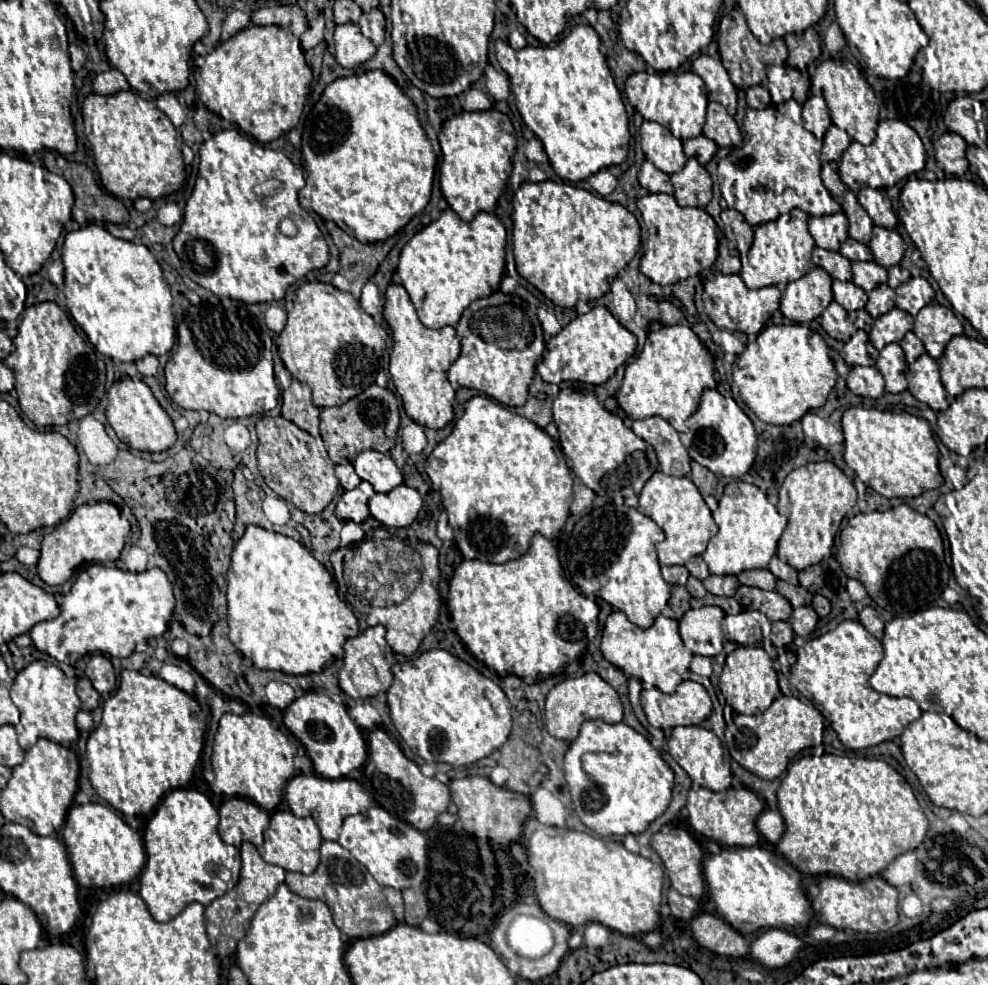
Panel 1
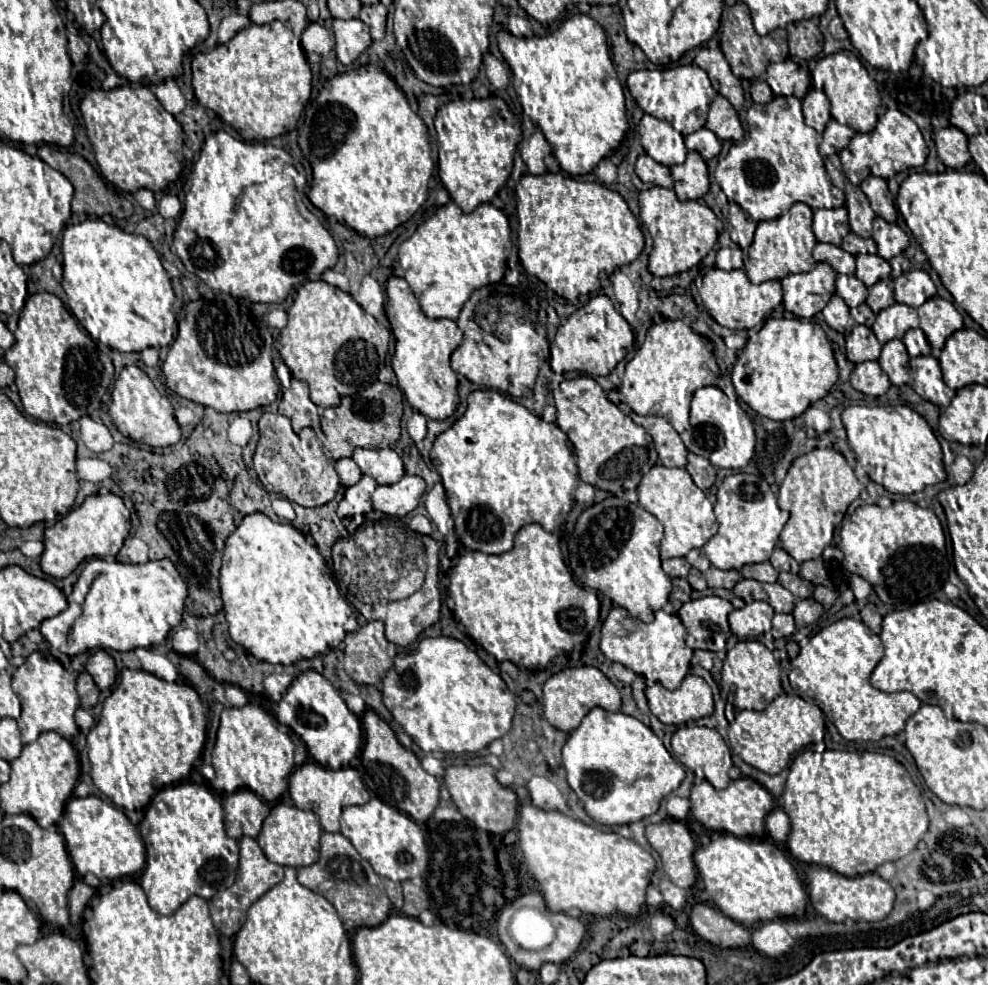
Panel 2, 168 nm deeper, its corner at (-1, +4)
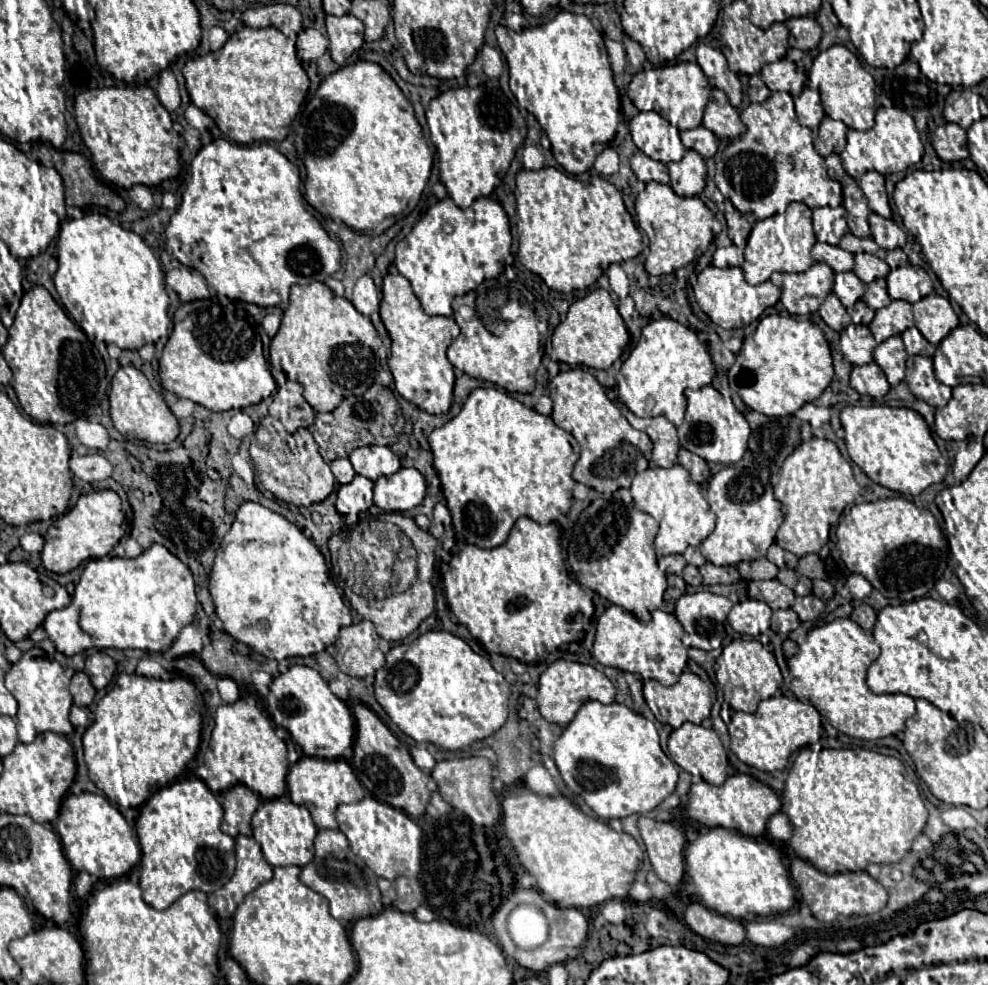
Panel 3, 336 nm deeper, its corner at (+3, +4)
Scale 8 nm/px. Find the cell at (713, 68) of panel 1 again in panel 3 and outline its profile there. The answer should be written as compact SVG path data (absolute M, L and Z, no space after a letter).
M699 43L695 55L697 55L697 63L703 69L703 73L707 75L711 87L717 87L717 89L725 91L727 97L729 97L729 101L731 101L731 105L737 107L741 103L741 97L743 97L743 93L741 93L741 81L729 69L727 59L721 53L721 49L715 49L715 47Z

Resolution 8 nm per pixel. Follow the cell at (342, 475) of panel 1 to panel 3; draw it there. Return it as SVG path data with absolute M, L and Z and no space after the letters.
M349 459L331 461L331 471L339 483L351 483L351 479L355 477L355 471L353 471L353 465Z

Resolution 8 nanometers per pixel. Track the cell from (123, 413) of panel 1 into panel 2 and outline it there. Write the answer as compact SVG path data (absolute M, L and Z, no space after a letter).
M127 365L119 373L111 395L113 401L109 407L109 415L125 437L137 443L145 443L149 447L167 447L167 445L175 445L181 439L181 431L175 421L171 403L155 389L151 379L137 365Z

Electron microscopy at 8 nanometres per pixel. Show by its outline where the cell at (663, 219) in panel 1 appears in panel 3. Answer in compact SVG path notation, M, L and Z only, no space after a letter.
M655 181L647 183L645 191L637 195L635 211L639 229L649 237L651 251L645 261L645 269L649 275L667 275L699 259L714 240L713 231L722 230L717 217L699 197L679 197L669 185Z

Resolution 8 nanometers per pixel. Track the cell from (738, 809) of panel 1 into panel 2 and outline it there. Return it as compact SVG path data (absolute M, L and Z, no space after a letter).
M749 777L731 781L725 789L715 789L709 781L695 783L691 787L691 815L705 829L733 833L735 837L761 837L765 833L765 815L773 809L771 793Z

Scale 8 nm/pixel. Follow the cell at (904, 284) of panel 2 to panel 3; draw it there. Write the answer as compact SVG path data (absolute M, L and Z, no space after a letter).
M907 265L907 267L893 269L887 275L887 291L891 299L903 299L909 303L917 303L921 297L933 291L933 283L923 267Z

